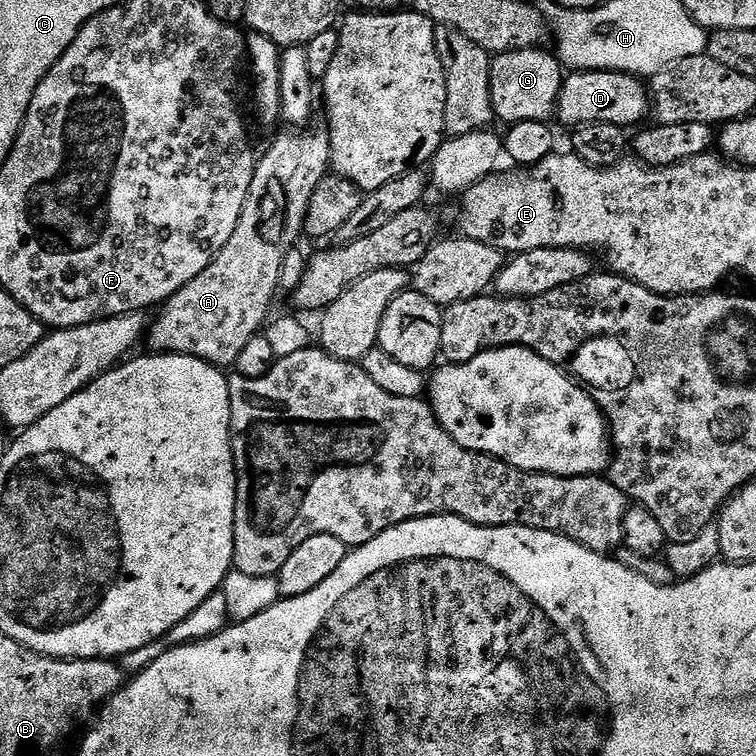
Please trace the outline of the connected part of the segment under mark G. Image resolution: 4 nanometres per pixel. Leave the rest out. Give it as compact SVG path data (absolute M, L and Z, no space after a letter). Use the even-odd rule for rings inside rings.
M537 46L526 50L499 53L493 59L490 70L490 102L492 115L497 121L501 120L504 126L511 126L518 122L545 122L551 121L556 114L556 103L564 85L566 75L559 59L551 51L543 52L543 47Z

